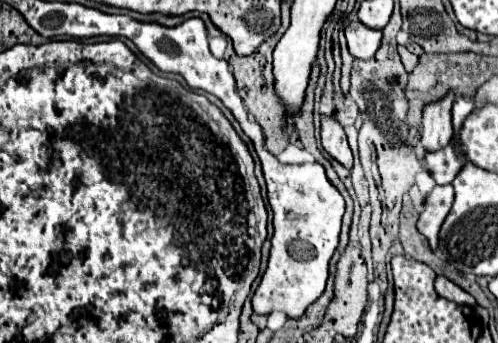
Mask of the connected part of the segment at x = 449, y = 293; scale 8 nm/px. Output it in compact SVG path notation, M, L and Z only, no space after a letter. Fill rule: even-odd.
M438 277L438 279L436 279L436 291L438 291L444 299L450 299L450 301L454 301L454 303L458 303L458 305L468 305L468 307L474 307L474 305L476 305L476 299L474 299L470 293L466 293L462 287L458 287L456 283L452 283L452 281L446 279L446 277Z

